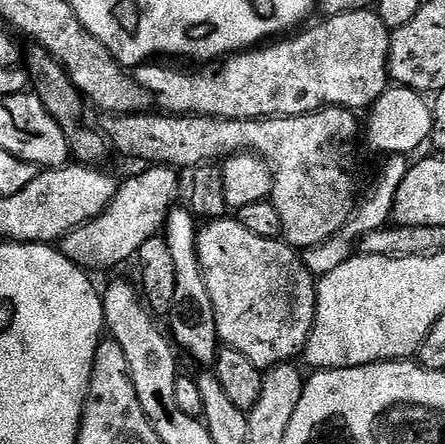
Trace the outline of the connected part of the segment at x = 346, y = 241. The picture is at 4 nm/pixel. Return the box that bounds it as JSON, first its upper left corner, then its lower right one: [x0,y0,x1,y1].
[302,155,409,278]

